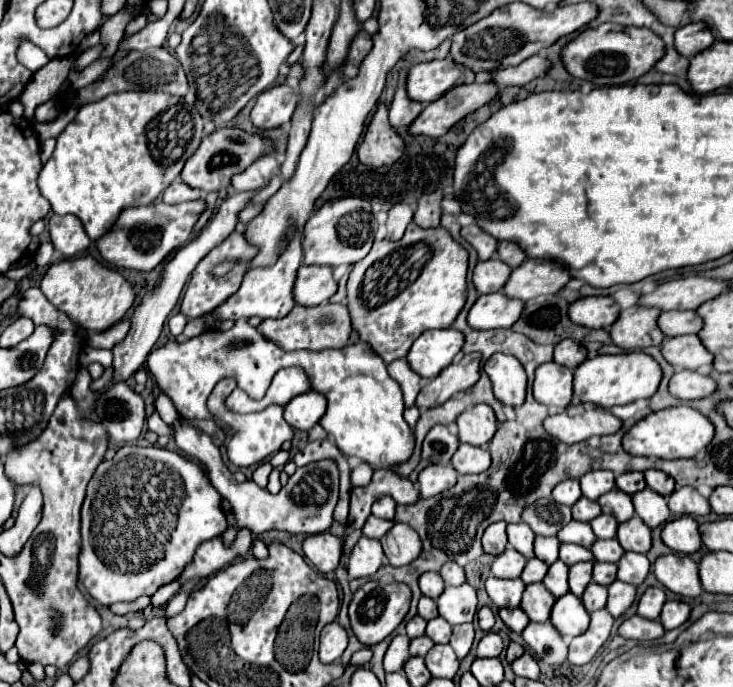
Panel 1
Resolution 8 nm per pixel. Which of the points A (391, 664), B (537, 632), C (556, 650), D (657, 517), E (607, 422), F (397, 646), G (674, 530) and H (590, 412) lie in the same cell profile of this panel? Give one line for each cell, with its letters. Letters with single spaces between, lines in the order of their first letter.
A F
B C
D
E H
G

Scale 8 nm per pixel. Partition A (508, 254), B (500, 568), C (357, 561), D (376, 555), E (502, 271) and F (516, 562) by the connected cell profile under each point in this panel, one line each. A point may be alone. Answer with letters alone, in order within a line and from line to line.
A
B F
C D
E

